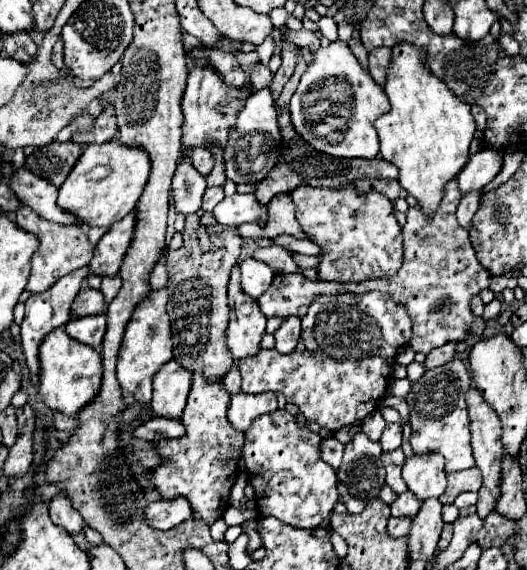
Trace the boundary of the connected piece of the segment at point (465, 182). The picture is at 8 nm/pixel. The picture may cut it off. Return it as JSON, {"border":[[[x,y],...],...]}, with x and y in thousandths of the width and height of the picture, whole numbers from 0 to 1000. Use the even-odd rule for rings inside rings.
{"border":[[[920,260],[909,270],[894,274],[879,302],[871,305],[871,330],[875,340],[894,333],[913,333],[920,323],[928,323],[954,291],[954,270],[935,260]]]}

